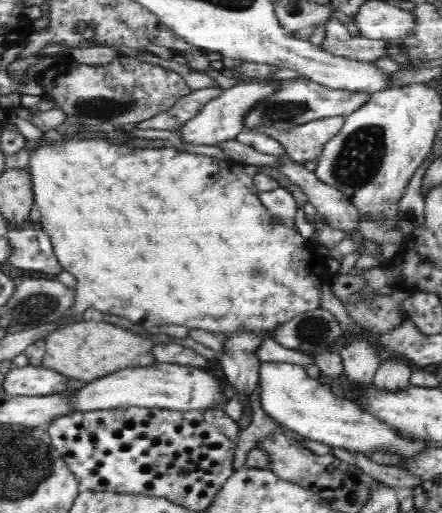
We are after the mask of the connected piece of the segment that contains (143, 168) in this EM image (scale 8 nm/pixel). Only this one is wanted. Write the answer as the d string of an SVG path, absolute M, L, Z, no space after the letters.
M43 134L39 140L29 142L31 155L24 170L27 170L27 174L31 177L34 203L42 216L40 226L50 235L54 253L64 270L74 274L78 280L75 286L76 301L70 312L84 312L86 308L93 307L104 314L115 314L139 322L145 328L175 322L187 328L205 328L219 334L237 328L258 328L271 334L279 324L291 320L295 314L320 306L321 297L317 288L323 282L323 278L309 274L311 265L315 263L314 254L309 251L307 239L299 234L297 228L285 226L262 203L260 192L256 190L254 184L254 176L258 173L259 166L249 165L236 159L227 161L215 156L179 151L173 146L133 148L114 141L117 139L110 140L105 137L49 140Z

